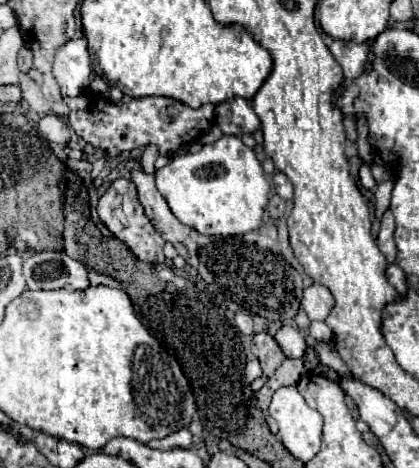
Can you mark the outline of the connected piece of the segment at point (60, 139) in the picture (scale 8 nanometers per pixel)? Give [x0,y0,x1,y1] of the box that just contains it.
[38,115,70,145]

